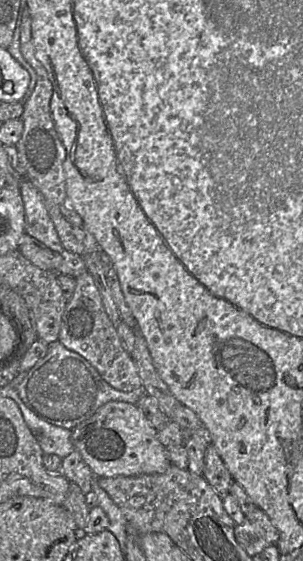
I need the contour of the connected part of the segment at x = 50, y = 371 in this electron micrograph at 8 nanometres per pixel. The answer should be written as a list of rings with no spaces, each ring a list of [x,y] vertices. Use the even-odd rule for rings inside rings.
[[[58,340],[48,344],[48,351],[25,375],[16,388],[24,404],[40,419],[72,430],[110,401],[136,404],[145,393],[141,386],[129,392],[110,386],[81,355],[67,349]]]

